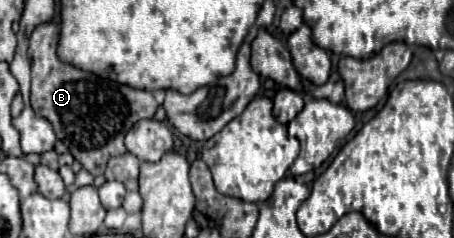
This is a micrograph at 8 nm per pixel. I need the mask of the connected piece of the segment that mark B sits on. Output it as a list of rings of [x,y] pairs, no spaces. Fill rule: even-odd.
[[[44,23],[30,35],[28,55],[32,61],[32,109],[36,115],[52,123],[56,137],[70,149],[74,159],[80,161],[86,171],[92,175],[104,175],[108,159],[126,153],[124,135],[140,119],[152,119],[158,103],[150,91],[120,85],[62,63],[56,55],[56,45],[58,27],[54,23]]]

